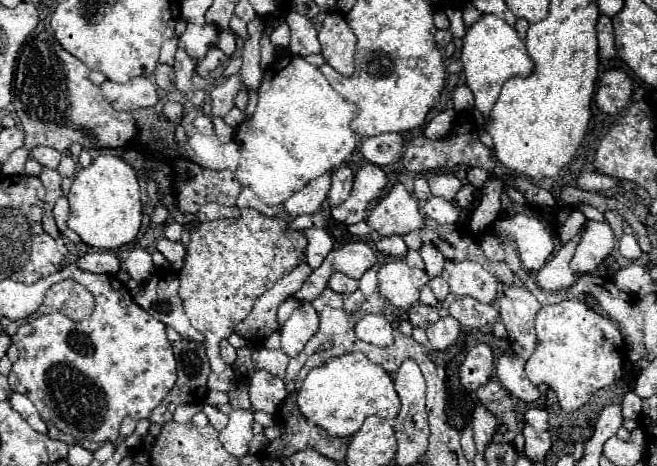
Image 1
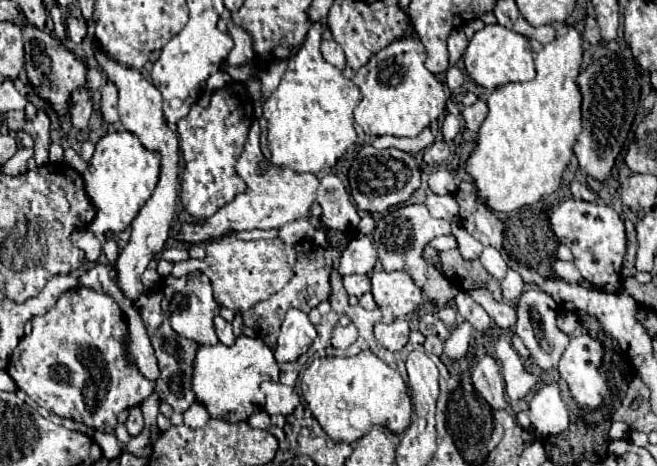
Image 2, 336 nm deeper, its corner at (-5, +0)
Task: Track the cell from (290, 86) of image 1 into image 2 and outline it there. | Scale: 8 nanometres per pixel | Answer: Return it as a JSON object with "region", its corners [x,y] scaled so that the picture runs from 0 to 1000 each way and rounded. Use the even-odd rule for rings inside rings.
{"region":[[[493,43],[476,47],[464,94],[446,124],[440,124],[428,180],[400,219],[400,249],[406,253],[406,313],[412,326],[412,339],[403,348],[406,356],[443,361],[452,373],[501,369],[543,305],[537,236],[549,215],[549,197],[519,159],[519,150],[492,129],[487,94],[495,58]]]}

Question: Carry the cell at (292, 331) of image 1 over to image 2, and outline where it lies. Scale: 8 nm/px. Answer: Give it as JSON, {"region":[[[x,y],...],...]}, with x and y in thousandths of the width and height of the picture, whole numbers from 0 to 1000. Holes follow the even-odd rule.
{"region":[[[443,661],[428,695],[428,717],[419,747],[422,777],[452,773],[458,760],[464,760],[473,747],[479,725],[482,725],[482,708],[470,691],[467,674],[452,661]]]}

